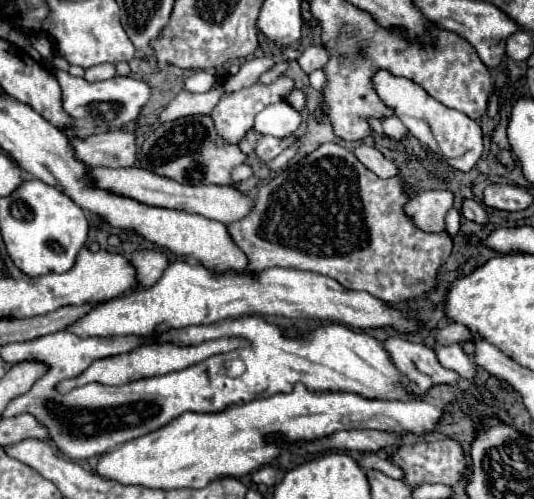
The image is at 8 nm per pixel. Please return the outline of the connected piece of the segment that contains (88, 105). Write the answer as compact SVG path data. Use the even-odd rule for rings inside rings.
M52 69L60 87L62 87L62 95L64 95L64 109L68 115L72 115L74 119L86 119L90 123L96 123L98 127L110 127L112 119L114 119L114 127L122 127L134 119L138 119L142 107L148 103L150 99L150 85L134 79L134 77L112 77L106 81L96 81L96 83L88 83L80 77L72 77L66 71L58 71Z

